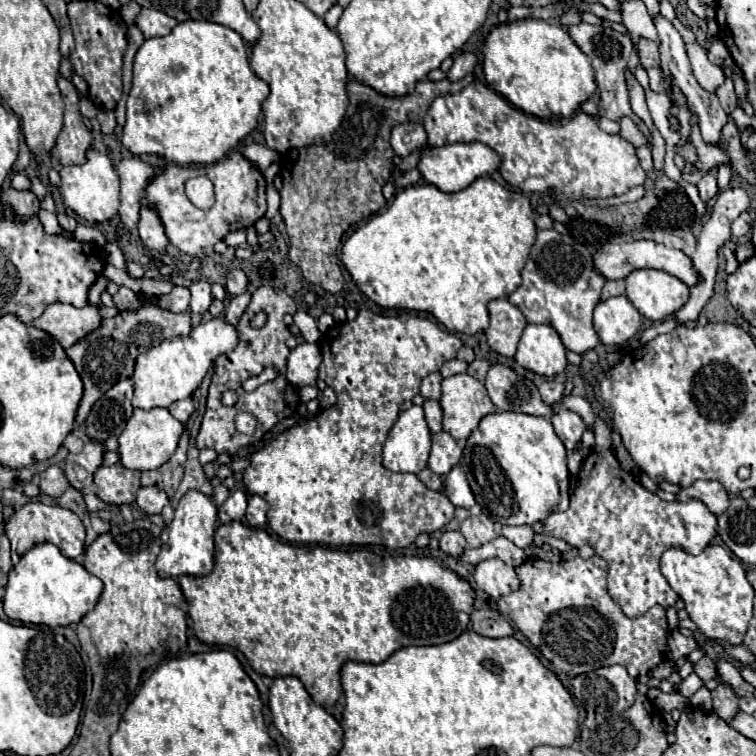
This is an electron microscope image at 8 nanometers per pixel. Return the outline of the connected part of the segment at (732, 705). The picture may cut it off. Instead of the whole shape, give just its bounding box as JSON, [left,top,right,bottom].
[712,683,738,721]

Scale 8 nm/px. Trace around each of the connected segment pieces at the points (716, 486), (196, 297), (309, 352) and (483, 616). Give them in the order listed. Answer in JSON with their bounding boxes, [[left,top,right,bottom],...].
[[676,481,728,515],[190,281,212,315],[286,343,322,387],[470,609,514,637]]

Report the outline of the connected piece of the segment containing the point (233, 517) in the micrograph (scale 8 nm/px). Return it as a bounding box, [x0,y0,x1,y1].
[218,491,246,523]

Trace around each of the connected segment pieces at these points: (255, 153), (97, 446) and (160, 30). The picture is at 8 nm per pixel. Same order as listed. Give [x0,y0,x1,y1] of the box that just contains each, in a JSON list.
[[242,143,278,171],[64,441,104,489],[134,9,178,39]]

